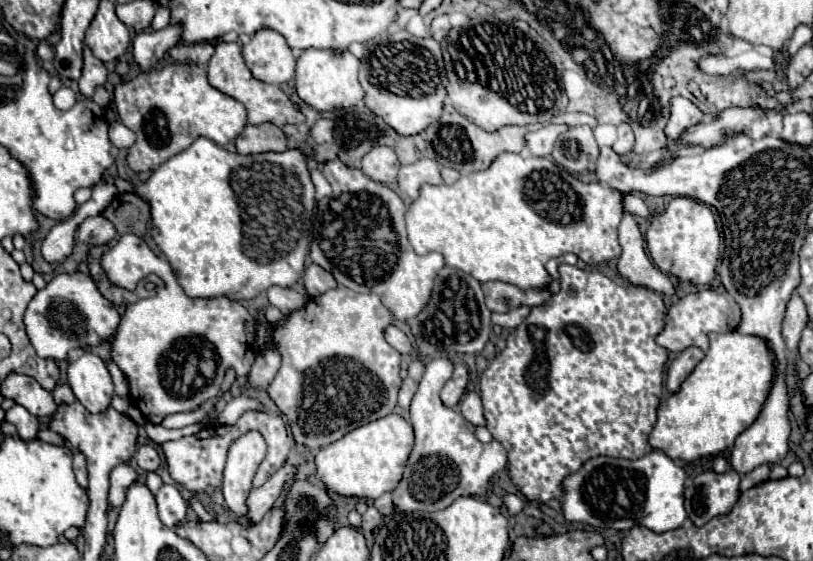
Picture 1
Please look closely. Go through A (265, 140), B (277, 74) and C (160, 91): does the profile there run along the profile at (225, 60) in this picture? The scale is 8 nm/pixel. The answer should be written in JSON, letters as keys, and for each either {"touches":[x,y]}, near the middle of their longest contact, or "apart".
{"A":{"touches":[265,122]},"B":{"touches":[252,73]},"C":{"touches":[226,94]}}

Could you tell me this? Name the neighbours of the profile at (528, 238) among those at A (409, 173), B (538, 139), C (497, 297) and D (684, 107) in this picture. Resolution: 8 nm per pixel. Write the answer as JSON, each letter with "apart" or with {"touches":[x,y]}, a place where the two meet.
{"A":{"touches":[428,184]},"B":{"touches":[536,155]},"C":{"touches":[514,284]},"D":"apart"}

